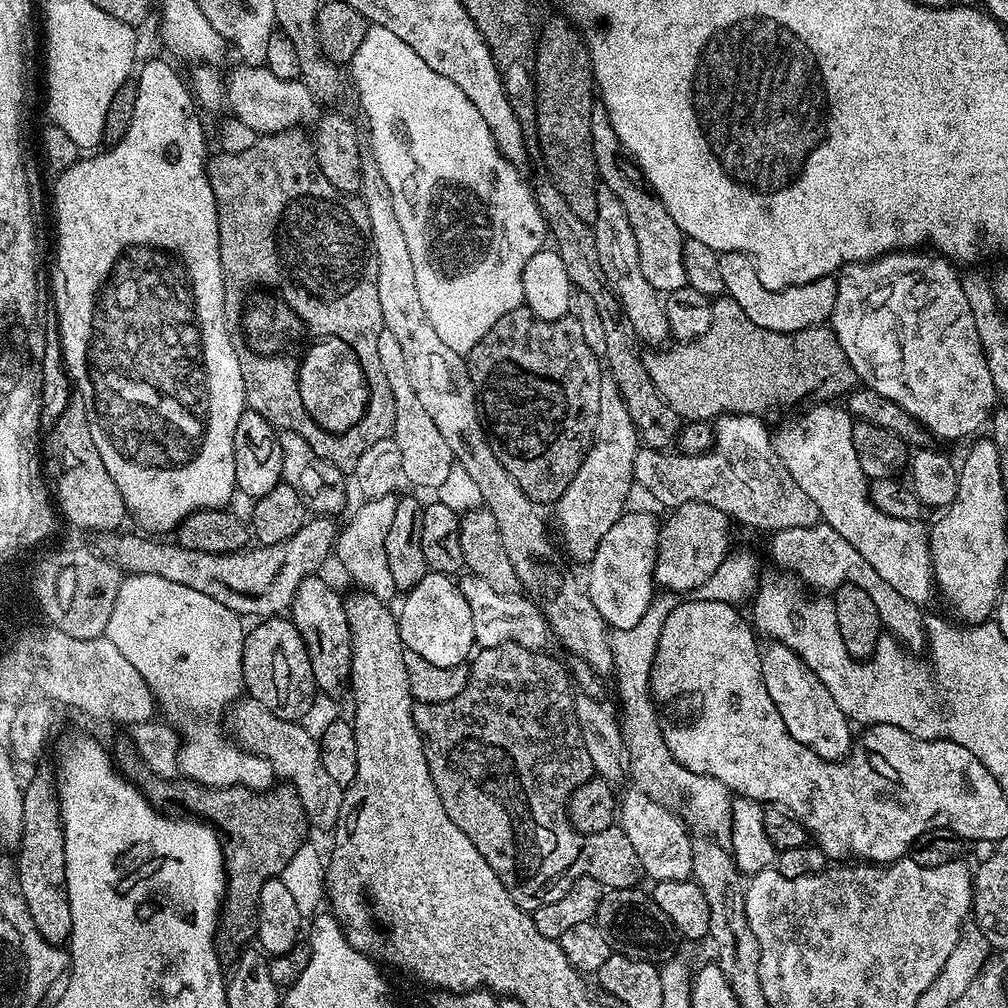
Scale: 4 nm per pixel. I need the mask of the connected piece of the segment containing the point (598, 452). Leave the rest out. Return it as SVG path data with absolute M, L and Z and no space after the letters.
M610 374L601 375L600 409L592 443L578 474L574 474L570 486L566 486L554 504L564 548L574 559L591 562L602 538L606 538L606 530L610 530L610 526L614 526L614 522L624 515L624 503L634 489L634 458L641 447L634 418L630 418L630 410L626 410L626 402L614 378Z

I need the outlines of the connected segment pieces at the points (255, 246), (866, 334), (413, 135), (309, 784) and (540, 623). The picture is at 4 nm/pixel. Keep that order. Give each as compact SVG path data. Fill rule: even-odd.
M299 127L287 128L285 132L274 132L264 134L251 144L246 150L241 152L221 151L220 156L213 155L208 161L208 177L210 178L210 188L214 190L214 202L218 210L218 234L220 235L220 261L222 262L222 274L224 275L224 321L228 327L228 332L232 335L232 345L234 354L238 354L238 366L242 366L242 382L244 383L244 398L247 407L253 412L262 414L272 423L272 427L277 430L302 434L306 442L326 462L330 462L338 469L355 469L358 458L374 446L374 442L382 442L389 439L394 426L394 394L390 394L390 386L386 382L386 374L382 374L382 362L378 359L378 334L385 331L384 319L382 318L382 306L378 303L378 258L376 248L372 244L372 231L370 230L370 214L367 203L359 195L345 194L338 191L330 182L326 182L326 174L318 166L314 155L313 145L310 143L310 136L307 131ZM328 342L350 342L356 346L360 352L362 360L368 366L372 392L374 394L358 394L358 418L340 430L326 428L306 406L306 400L302 396L302 372L308 362L308 358L314 354L316 348L322 348Z
M928 250L888 252L885 256L878 256L874 260L863 260L861 264L846 264L836 276L836 297L830 321L831 330L838 338L850 366L854 366L857 377L867 387L878 390L878 394L882 394L882 398L890 398L890 402L902 406L902 410L909 412L935 439L937 436L940 440L960 440L963 436L975 437L979 433L976 431L983 424L985 427L989 423L998 404L994 380L990 378L990 366L986 366L986 354L982 350L978 330L974 327L974 314L970 310L970 302L966 302L966 293L962 291L962 282L955 270L957 271L945 257L933 254Z
M369 27L366 38L362 38L362 46L358 46L354 54L350 71L351 83L352 80L356 83L356 92L360 95L364 116L368 119L368 136L372 139L372 156L376 159L376 168L384 179L381 180L383 187L388 189L392 199L398 226L402 226L402 234L410 250L410 262L414 262L414 282L418 282L418 298L422 298L422 310L426 310L426 318L430 318L430 326L434 326L438 338L442 338L442 342L446 342L450 350L466 354L488 333L490 326L494 326L494 322L502 318L502 314L510 314L510 310L524 304L522 274L526 270L526 262L530 262L530 258L534 258L534 254L545 247L544 215L536 205L533 189L524 185L524 180L520 177L521 169L511 164L498 150L490 134L490 126L486 126L482 114L474 110L474 102L470 102L470 98L466 98L466 94L462 94L462 90L454 86L450 78L430 70L430 66L426 66L426 62L422 62L422 58L418 58L418 54L410 50L410 46L402 42L402 38L398 38L398 34L390 34L390 30L385 28Z
M244 694L227 709L226 724L230 729L231 739L241 748L260 756L263 760L268 760L273 773L281 781L294 786L298 798L302 798L308 823L313 829L335 829L336 820L340 817L340 807L344 801L344 788L338 782L334 782L330 774L326 774L326 769L322 767L317 737L313 733L311 736L300 725L303 723L278 718L278 714L266 710L266 706L259 704L252 696Z
M471 574L465 575L465 577L465 580L459 581L459 585L466 602L470 602L476 644L480 648L493 648L503 644L518 644L537 650L545 647L544 643L550 640L550 629L548 621L544 619L544 613L535 599L524 594L514 596L500 594L498 590L494 590L494 586L482 582L482 578Z

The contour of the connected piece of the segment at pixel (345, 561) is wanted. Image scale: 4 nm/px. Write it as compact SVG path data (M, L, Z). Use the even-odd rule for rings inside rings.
M395 495L364 500L361 508L349 518L348 525L339 529L334 549L335 559L340 559L349 578L356 583L355 587L361 592L374 594L385 602L391 601L391 596L398 592L394 586L394 574L390 574L390 566L386 566L386 533L394 523L396 502Z

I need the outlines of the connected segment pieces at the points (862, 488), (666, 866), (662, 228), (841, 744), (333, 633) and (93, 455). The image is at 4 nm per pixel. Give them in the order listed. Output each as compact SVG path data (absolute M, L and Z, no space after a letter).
M832 402L817 405L817 408L802 413L800 420L775 429L778 458L782 458L794 482L798 482L798 486L802 486L814 501L819 519L850 542L857 557L865 565L873 567L883 581L898 590L898 594L916 605L926 606L932 600L932 592L934 596L929 529L914 520L888 517L874 506L874 502L868 499L869 479L862 474L858 454L854 454L853 417L843 407L835 408L837 405Z
M632 786L629 789L618 800L618 826L624 831L626 838L630 838L644 876L652 882L689 879L694 866L694 840L693 837L688 837L689 825L673 809L654 802L654 798L650 798L639 788Z
M599 102L593 103L590 114L590 142L594 146L594 162L598 166L603 187L609 188L618 202L622 202L622 210L626 210L626 218L630 218L630 230L634 230L634 242L638 242L638 266L642 266L646 282L650 282L650 286L654 286L654 290L661 294L688 287L686 266L682 266L686 237L678 222L670 218L670 210L666 210L656 193L641 183L640 169L624 151L618 134L614 134L614 126L610 126L610 114L606 106Z
M772 642L769 645L768 649L765 647L760 653L762 678L766 682L766 690L770 694L771 701L778 706L778 712L782 716L786 730L789 730L790 736L796 742L801 742L808 749L814 750L824 760L838 762L845 759L854 743L854 732L850 730L851 721L838 708L837 702L830 695L830 690L826 690L826 686L822 686L818 674L814 674L814 670L810 670L810 666L806 666L806 662L793 648L788 648L779 642Z
M313 574L298 586L292 600L290 619L298 634L302 634L310 658L314 682L321 693L336 696L345 691L352 675L352 635L346 622L344 600L326 581L323 575Z
M73 395L61 416L47 429L42 440L43 471L54 489L54 500L59 515L65 516L76 528L85 528L95 534L115 532L126 520L124 499L110 478L110 470L102 466L102 454L94 446L94 434L90 434L88 401Z

